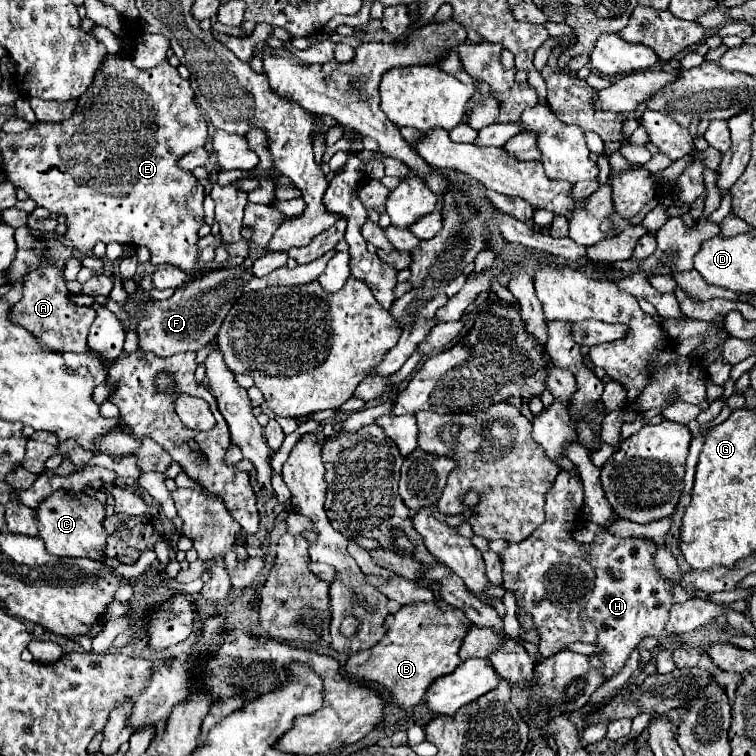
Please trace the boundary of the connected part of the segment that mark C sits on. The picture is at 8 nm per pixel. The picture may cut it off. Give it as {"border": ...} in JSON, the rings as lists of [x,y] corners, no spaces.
{"border":[[[59,490],[47,496],[39,502],[35,508],[35,520],[39,528],[39,538],[45,542],[45,548],[49,554],[55,556],[85,556],[93,560],[101,560],[105,550],[107,532],[103,528],[105,518],[105,506],[95,498],[87,496],[83,492],[71,492],[71,490]]]}

